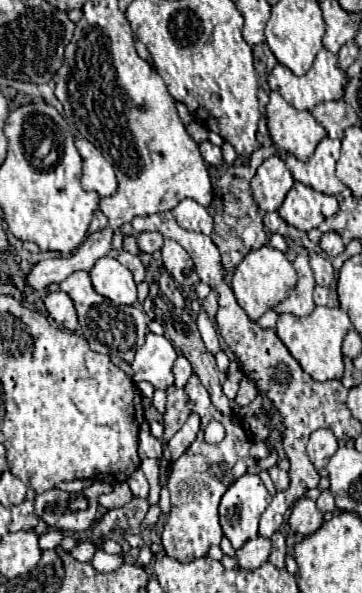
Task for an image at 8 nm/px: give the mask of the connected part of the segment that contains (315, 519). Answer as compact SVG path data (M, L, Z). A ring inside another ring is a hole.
M301 499L293 507L293 513L289 517L289 527L301 535L315 533L321 527L321 523L323 523L323 513L315 507L315 501L311 499Z

